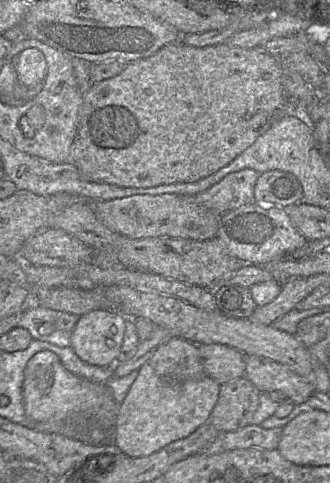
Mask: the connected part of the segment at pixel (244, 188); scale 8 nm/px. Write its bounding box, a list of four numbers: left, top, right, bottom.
[194,168,260,214]

